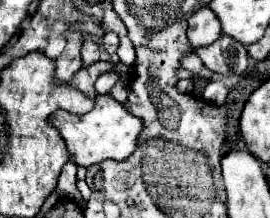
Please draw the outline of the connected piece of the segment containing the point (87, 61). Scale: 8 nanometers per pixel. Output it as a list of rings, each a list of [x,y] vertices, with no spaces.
[[[86,36],[84,42],[82,42],[82,48],[80,48],[80,54],[82,54],[82,62],[84,62],[84,66],[92,66],[94,62],[100,60],[100,52],[98,52],[98,50],[100,50],[98,44],[94,44],[94,42],[90,40],[90,36]]]

